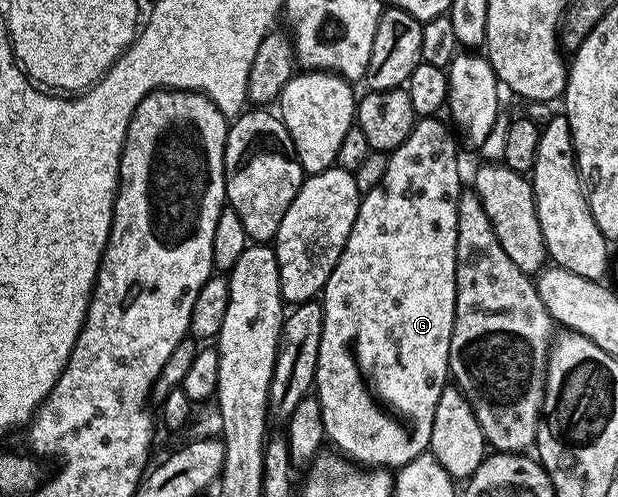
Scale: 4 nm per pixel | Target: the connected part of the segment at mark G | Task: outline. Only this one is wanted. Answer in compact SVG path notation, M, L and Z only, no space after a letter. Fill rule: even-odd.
M437 115L421 117L414 123L411 135L407 135L407 139L403 139L400 147L388 154L387 172L384 173L383 179L379 179L379 187L367 191L362 196L355 227L351 227L351 235L347 235L343 255L339 255L339 263L335 263L335 271L331 271L319 297L323 307L323 335L319 339L315 396L319 399L319 407L323 411L325 436L334 450L340 451L344 456L365 467L384 467L390 471L396 471L428 450L431 423L435 419L435 403L439 403L439 395L445 390L449 377L449 348L455 323L455 299L457 298L455 283L457 204L461 198L463 186L461 186L461 169L457 166L459 141L454 130L448 124L445 126L441 119Z

